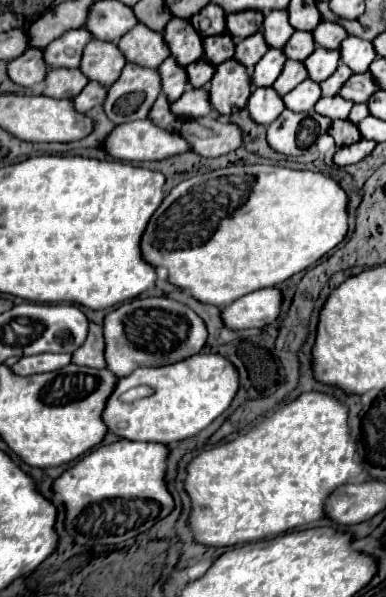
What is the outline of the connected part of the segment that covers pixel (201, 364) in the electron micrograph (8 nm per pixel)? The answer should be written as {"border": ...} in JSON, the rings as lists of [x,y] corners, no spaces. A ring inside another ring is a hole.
{"border":[[[198,353],[174,365],[140,367],[132,375],[120,379],[116,391],[108,399],[102,417],[108,425],[108,431],[124,439],[174,443],[194,437],[202,429],[206,429],[218,415],[222,415],[232,405],[238,389],[240,373],[230,359],[220,353]],[[138,385],[150,385],[156,393],[134,403],[122,403],[120,395]]]}

